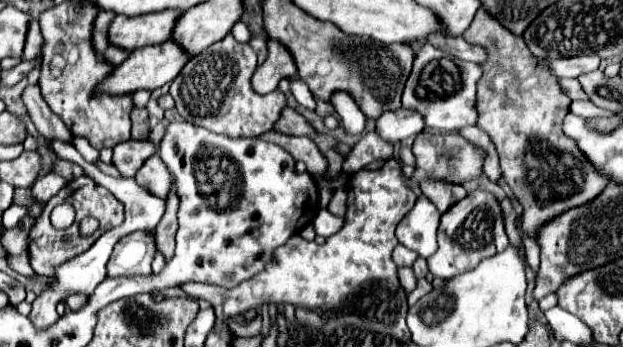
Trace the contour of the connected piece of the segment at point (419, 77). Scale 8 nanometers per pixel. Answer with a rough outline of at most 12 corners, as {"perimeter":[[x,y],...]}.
{"perimeter":[[432,45],[416,51],[402,107],[426,127],[476,123],[482,69]]}

